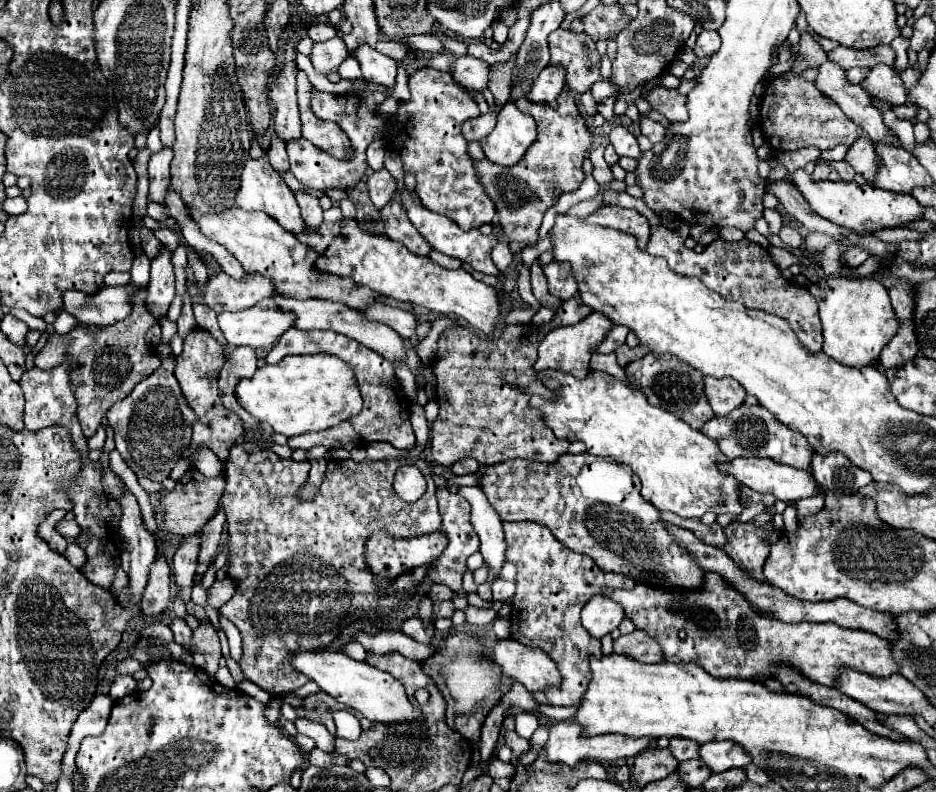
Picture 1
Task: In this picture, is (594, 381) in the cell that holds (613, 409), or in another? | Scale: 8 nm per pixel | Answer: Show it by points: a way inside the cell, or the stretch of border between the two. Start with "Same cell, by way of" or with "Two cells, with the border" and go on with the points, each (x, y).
Same cell, by way of (602, 395)

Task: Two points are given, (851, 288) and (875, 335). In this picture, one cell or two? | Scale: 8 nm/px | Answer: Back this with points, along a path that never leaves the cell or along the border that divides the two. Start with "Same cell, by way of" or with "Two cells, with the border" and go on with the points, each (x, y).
Same cell, by way of (860, 310)

